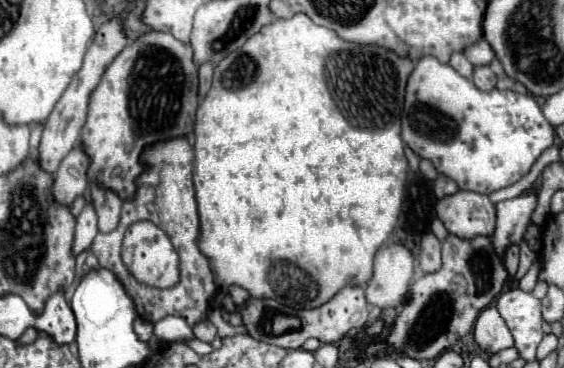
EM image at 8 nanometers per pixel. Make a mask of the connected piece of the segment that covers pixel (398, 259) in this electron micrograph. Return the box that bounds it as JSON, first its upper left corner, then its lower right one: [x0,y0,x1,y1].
[365,245,415,307]

